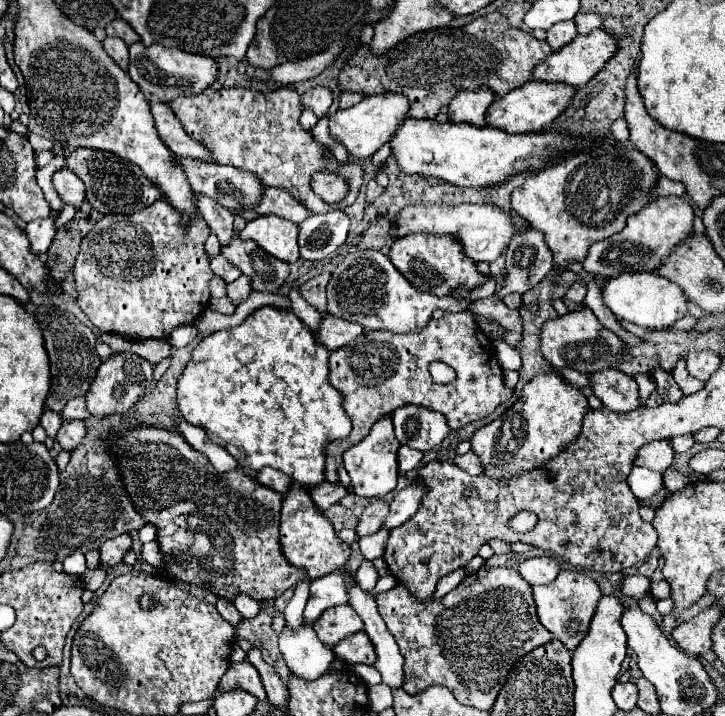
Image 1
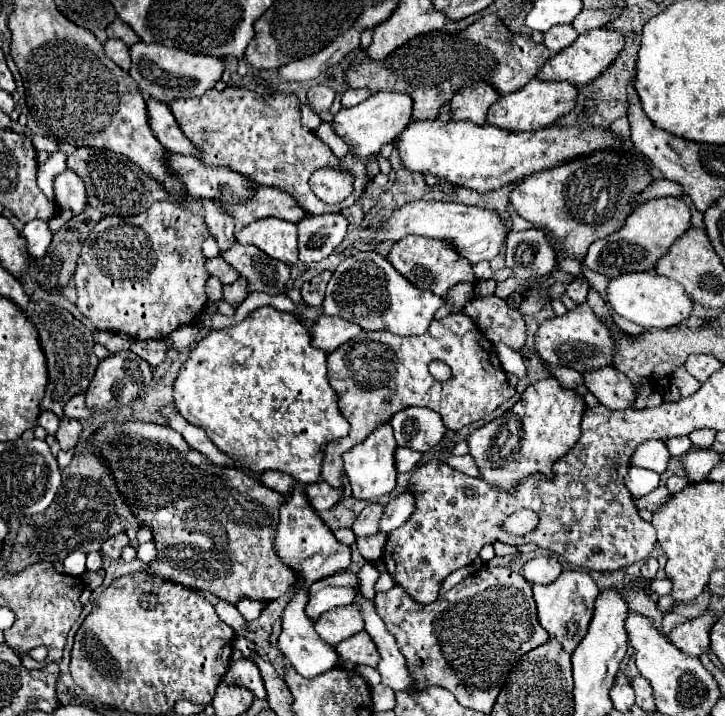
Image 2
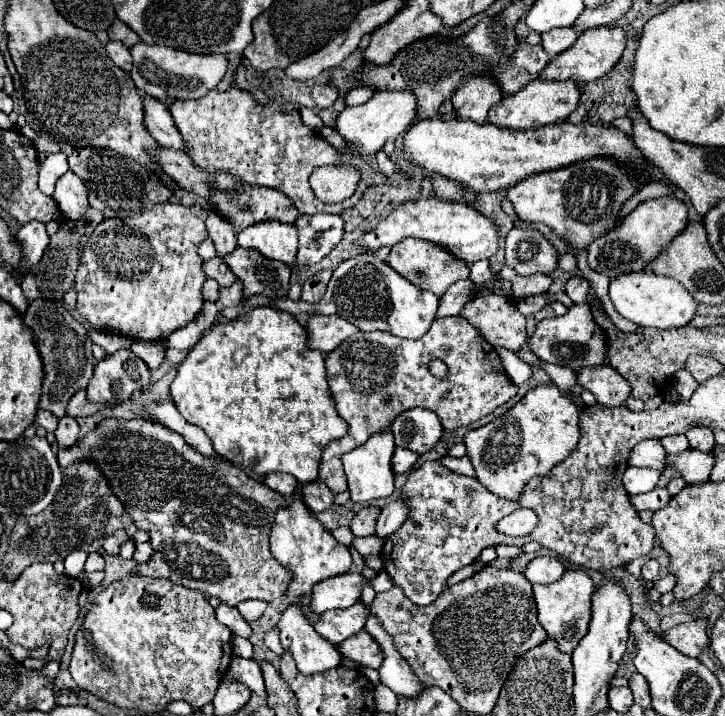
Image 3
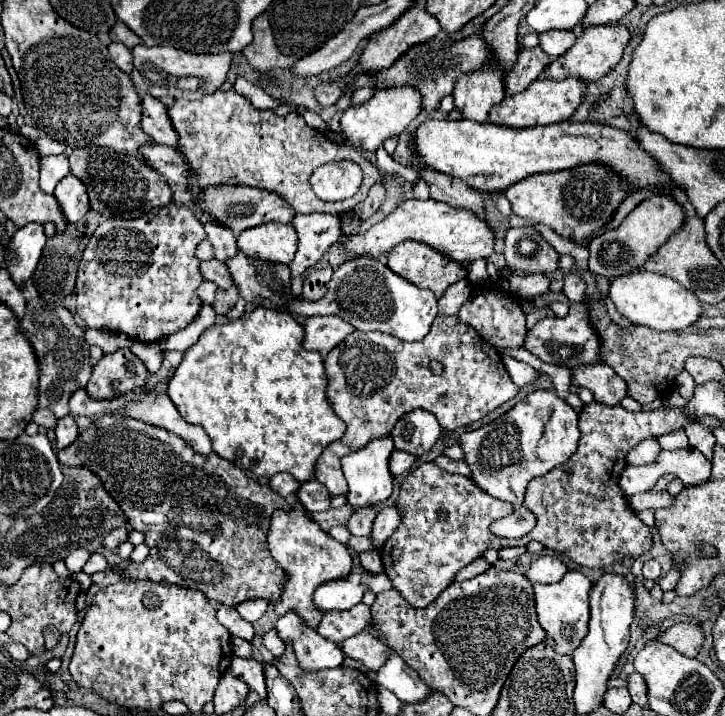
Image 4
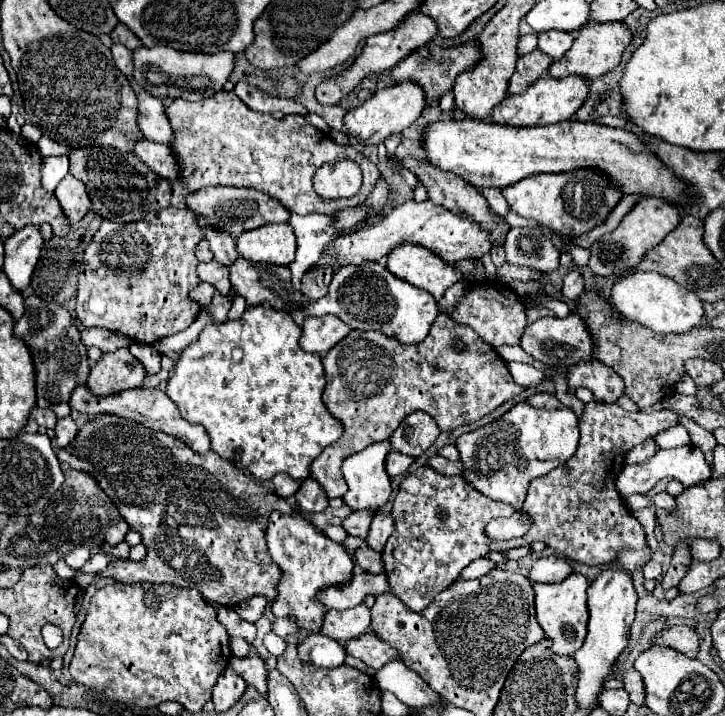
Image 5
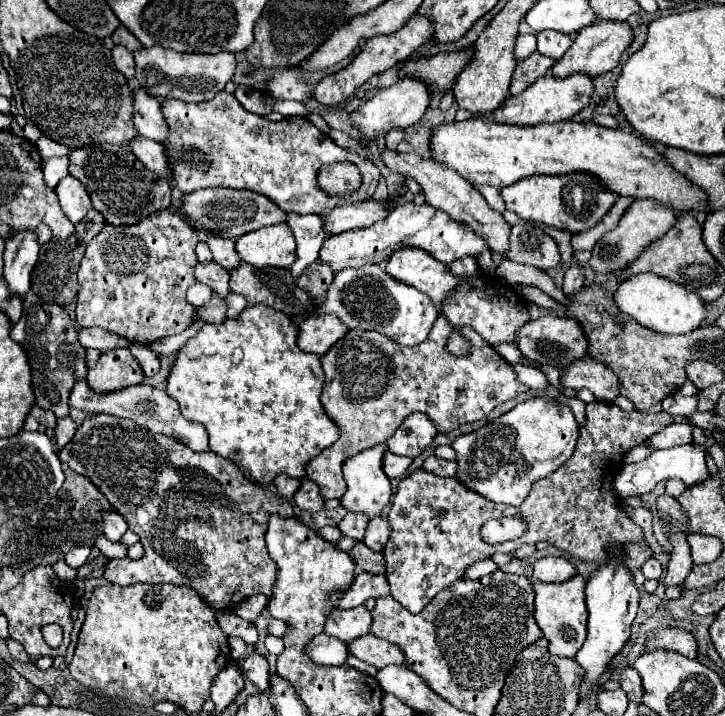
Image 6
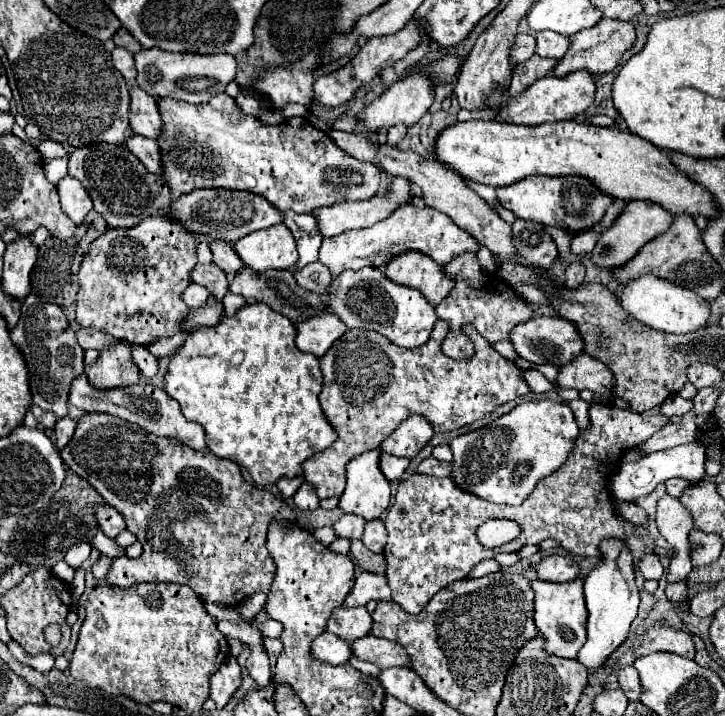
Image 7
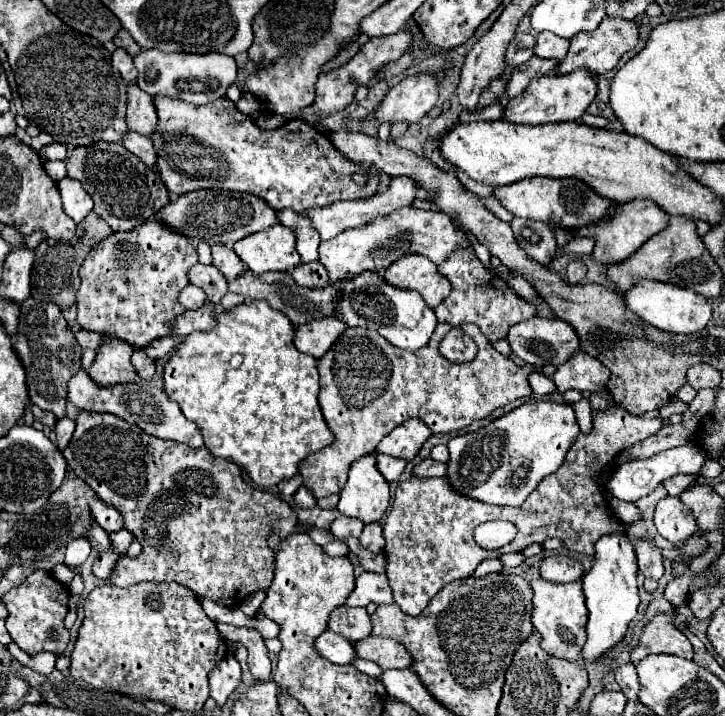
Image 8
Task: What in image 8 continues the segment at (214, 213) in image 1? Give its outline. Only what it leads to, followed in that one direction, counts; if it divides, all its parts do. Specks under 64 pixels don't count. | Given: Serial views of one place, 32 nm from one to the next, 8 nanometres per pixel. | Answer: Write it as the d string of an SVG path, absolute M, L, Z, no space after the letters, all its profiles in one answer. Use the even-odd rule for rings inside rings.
M212 244L212 256L214 256L214 266L224 274L224 278L228 282L236 280L238 276L242 276L242 272L246 272L244 262L226 246L220 244Z

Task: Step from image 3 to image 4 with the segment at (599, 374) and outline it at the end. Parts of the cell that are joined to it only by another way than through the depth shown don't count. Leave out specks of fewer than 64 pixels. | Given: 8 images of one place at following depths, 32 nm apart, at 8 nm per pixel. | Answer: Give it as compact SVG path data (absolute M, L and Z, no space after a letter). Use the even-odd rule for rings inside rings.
M584 364L572 370L572 384L588 388L596 402L606 406L616 406L626 396L626 384L620 376L606 364Z

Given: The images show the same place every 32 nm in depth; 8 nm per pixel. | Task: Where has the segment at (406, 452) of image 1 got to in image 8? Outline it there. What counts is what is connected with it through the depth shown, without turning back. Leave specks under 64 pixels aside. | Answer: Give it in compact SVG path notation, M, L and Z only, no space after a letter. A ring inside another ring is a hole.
M376 452L376 468L378 468L378 472L380 472L388 482L398 480L400 474L404 472L404 466L406 466L406 460L402 460L402 458L392 458L392 456L386 456L386 454Z

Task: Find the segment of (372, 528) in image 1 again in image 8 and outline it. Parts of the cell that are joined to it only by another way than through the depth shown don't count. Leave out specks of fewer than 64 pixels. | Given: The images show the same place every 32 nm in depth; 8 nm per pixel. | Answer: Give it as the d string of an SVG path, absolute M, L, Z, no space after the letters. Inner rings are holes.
M338 516L332 526L330 526L330 532L336 536L336 538L358 538L362 534L362 528L364 524L356 518L348 518L348 516Z

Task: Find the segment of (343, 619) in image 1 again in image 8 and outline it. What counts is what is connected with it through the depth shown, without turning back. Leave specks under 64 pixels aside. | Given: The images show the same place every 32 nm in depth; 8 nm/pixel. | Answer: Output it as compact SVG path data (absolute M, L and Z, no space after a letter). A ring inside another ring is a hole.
M340 608L330 616L328 628L346 636L350 642L358 642L370 636L370 616L364 608Z

